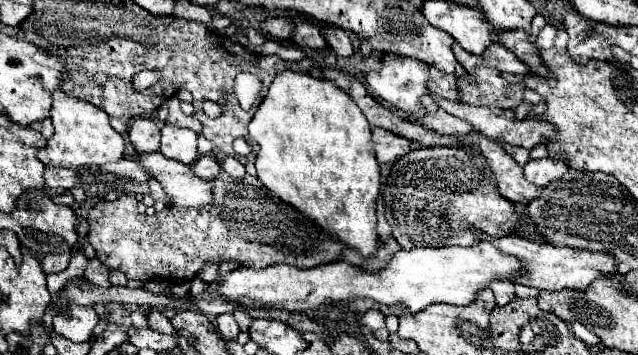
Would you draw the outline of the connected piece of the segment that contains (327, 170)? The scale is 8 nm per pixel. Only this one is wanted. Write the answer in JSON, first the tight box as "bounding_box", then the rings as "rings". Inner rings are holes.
{"bounding_box":[249,70,381,258],"rings":[[[283,70],[275,76],[263,104],[249,122],[249,136],[257,144],[257,178],[281,202],[297,208],[323,232],[331,234],[345,246],[357,250],[363,258],[377,248],[377,196],[381,186],[379,162],[373,154],[371,130],[367,118],[355,102],[337,86],[309,74]]]}

